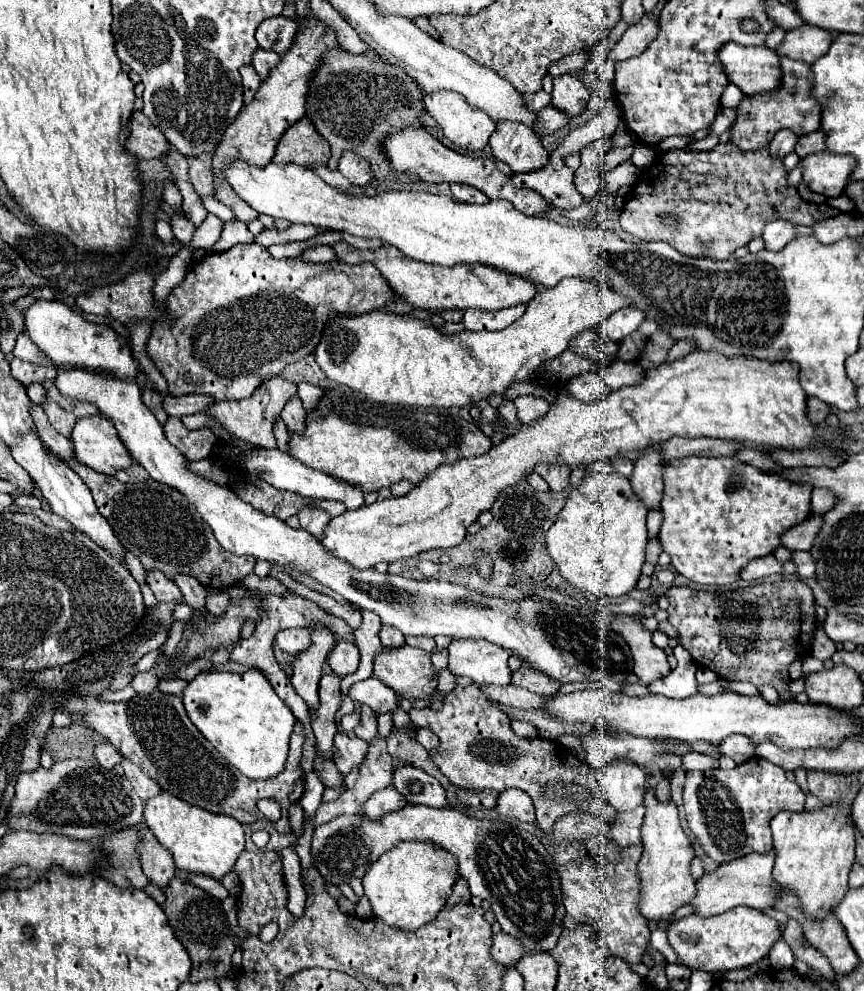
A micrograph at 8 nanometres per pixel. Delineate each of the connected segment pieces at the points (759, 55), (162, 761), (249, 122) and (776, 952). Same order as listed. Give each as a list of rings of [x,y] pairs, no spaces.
[[[728,43],[718,51],[718,57],[728,73],[730,83],[742,89],[744,95],[776,91],[782,81],[780,57],[768,47],[744,47]]]
[[[154,689],[150,695],[134,695],[126,703],[106,703],[94,695],[86,699],[66,699],[68,713],[78,715],[88,727],[100,733],[108,743],[112,743],[126,759],[136,763],[150,779],[154,779],[164,791],[184,799],[196,807],[202,807],[212,813],[230,815],[236,821],[250,825],[258,819],[264,819],[256,807],[258,799],[270,797],[280,803],[282,817],[276,821],[276,831],[290,831],[288,807],[302,799],[304,795],[304,771],[300,767],[300,755],[304,745],[302,725],[296,723],[290,739],[290,755],[282,773],[264,779],[252,781],[234,769],[212,745],[204,739],[202,733],[188,719],[182,699],[178,695],[162,693]]]
[[[308,17],[300,23],[300,31],[294,39],[294,45],[290,51],[282,57],[282,61],[270,71],[268,79],[262,81],[260,89],[256,91],[252,103],[244,105],[238,113],[238,119],[230,123],[226,129],[226,135],[218,143],[218,149],[212,159],[212,171],[214,171],[214,197],[230,207],[240,221],[250,221],[258,217],[258,211],[254,211],[246,201],[242,201],[234,189],[222,179],[222,167],[230,163],[230,159],[242,159],[244,163],[250,163],[252,167],[264,167],[274,157],[274,147],[278,139],[284,135],[284,131],[294,125],[298,119],[304,117],[304,105],[306,105],[306,93],[310,87],[310,75],[318,69],[318,59],[324,55],[326,49],[338,47],[336,33],[326,23],[318,21],[316,17]]]
[[[783,938],[779,939],[768,953],[770,965],[773,969],[790,969],[793,967],[795,957],[790,946]]]

